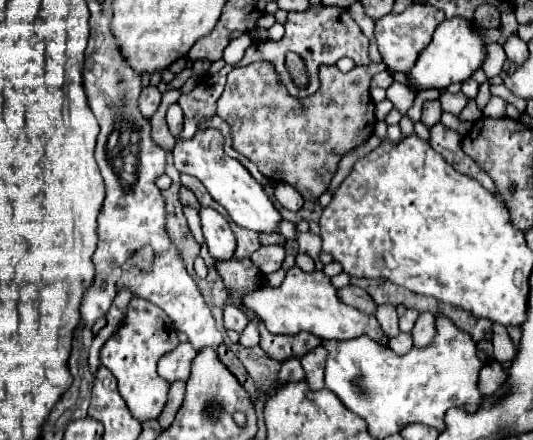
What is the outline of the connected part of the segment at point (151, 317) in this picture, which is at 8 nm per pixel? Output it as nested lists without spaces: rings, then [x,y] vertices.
[[[132,298],[128,304],[128,314],[124,324],[114,332],[106,344],[100,350],[100,362],[106,366],[118,380],[118,392],[124,398],[126,406],[130,408],[132,416],[140,422],[158,418],[164,404],[168,386],[166,380],[162,380],[156,372],[156,362],[162,354],[166,354],[168,348],[178,346],[178,336],[174,324],[170,324],[170,318],[162,312],[162,308],[142,300]]]

